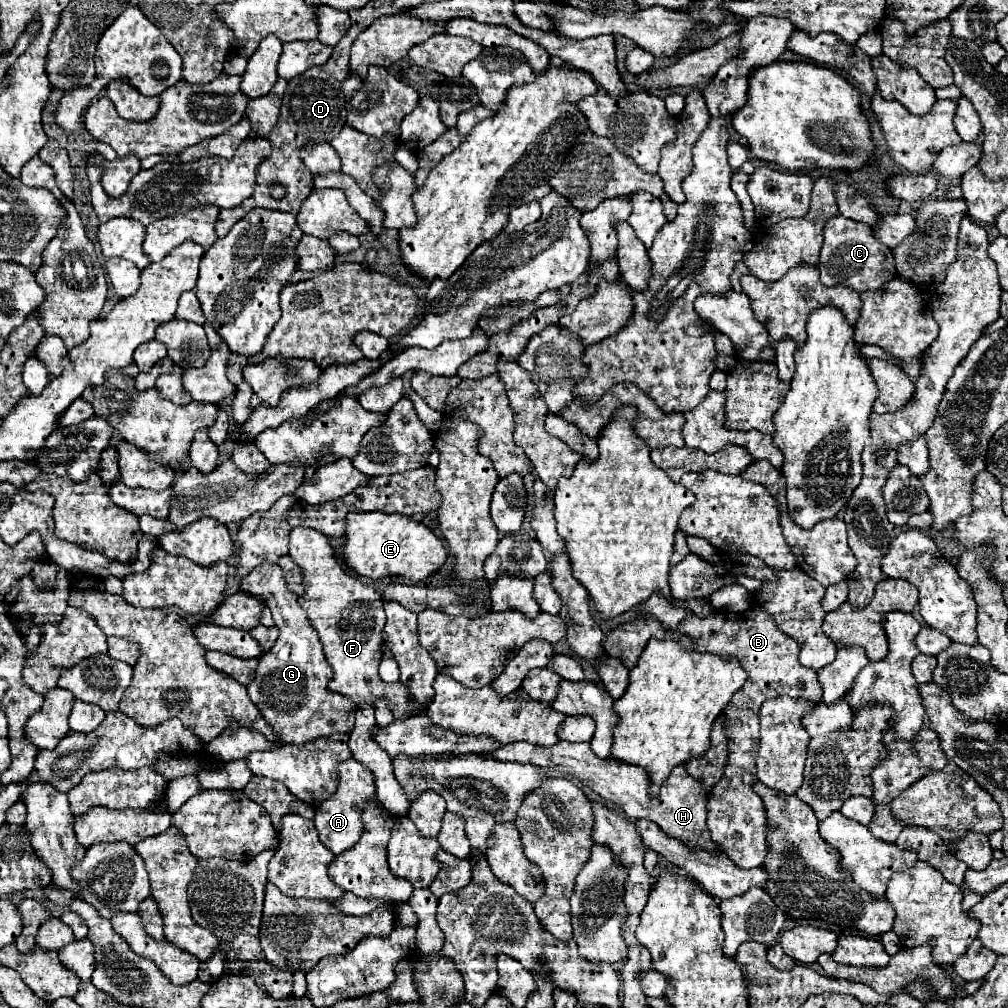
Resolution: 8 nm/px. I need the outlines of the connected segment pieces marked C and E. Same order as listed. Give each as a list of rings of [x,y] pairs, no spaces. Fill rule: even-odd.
[[[834,215],[826,223],[824,245],[822,245],[820,263],[818,263],[818,271],[824,285],[828,287],[848,285],[858,293],[868,289],[880,289],[884,283],[896,277],[896,267],[894,267],[894,261],[890,259],[892,259],[892,251],[872,235],[870,225],[862,225],[842,215]]]
[[[350,513],[346,519],[346,545],[344,559],[346,563],[362,577],[384,579],[400,577],[414,583],[434,575],[448,557],[444,543],[420,521],[414,521],[408,515],[400,513]]]

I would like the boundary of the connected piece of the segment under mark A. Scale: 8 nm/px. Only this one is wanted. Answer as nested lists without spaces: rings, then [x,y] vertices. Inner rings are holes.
[[[354,759],[344,761],[342,765],[338,765],[338,777],[340,777],[340,783],[338,783],[336,793],[330,799],[322,801],[322,805],[316,807],[316,817],[314,817],[314,823],[316,823],[316,829],[318,829],[320,841],[334,855],[340,855],[340,853],[344,853],[344,851],[348,851],[350,847],[356,845],[358,837],[362,835],[360,809],[362,809],[362,805],[366,805],[366,801],[370,797],[376,795],[374,793],[374,777],[370,775],[370,771],[366,771]]]

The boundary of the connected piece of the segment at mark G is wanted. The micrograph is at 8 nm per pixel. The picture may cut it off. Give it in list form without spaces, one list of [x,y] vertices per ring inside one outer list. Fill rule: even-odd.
[[[258,565],[258,569],[244,577],[242,587],[268,605],[280,631],[274,647],[260,659],[256,677],[248,685],[248,695],[266,721],[282,733],[282,743],[304,745],[330,733],[350,733],[354,727],[356,705],[328,689],[332,669],[324,659],[318,633],[310,627],[306,611],[298,605],[298,597],[288,591],[282,569],[278,565]]]

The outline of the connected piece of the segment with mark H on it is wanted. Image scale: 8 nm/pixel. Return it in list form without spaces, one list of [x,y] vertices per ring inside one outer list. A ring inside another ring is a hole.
[[[518,741],[518,743],[506,745],[506,749],[498,749],[498,753],[490,753],[490,757],[502,759],[502,761],[530,763],[530,765],[536,765],[536,767],[542,767],[542,769],[572,775],[574,779],[588,785],[602,799],[612,801],[618,807],[622,807],[630,821],[648,819],[648,821],[656,823],[658,827],[662,827],[672,837],[676,837],[678,841],[682,841],[686,847],[700,847],[700,849],[708,849],[708,851],[718,851],[718,845],[714,845],[714,841],[710,841],[710,833],[706,829],[706,801],[708,801],[708,795],[704,793],[702,785],[698,785],[698,781],[694,781],[686,773],[684,765],[674,767],[670,777],[664,781],[664,785],[660,789],[660,795],[656,799],[650,799],[650,795],[646,791],[648,785],[650,785],[650,781],[646,777],[646,771],[642,771],[634,765],[626,765],[626,763],[622,763],[618,759],[612,759],[612,757],[602,759],[602,757],[592,753],[590,743],[560,741],[554,747],[538,747],[538,745],[530,745],[526,741],[524,743]]]

